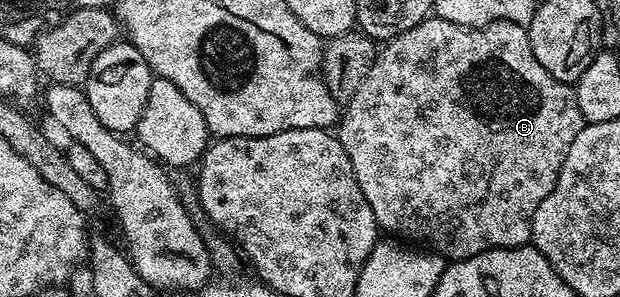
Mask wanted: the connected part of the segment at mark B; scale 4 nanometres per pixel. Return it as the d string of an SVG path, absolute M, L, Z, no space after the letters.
M431 16L416 24L416 28L408 28L408 32L389 39L383 46L386 47L383 50L381 47L375 53L372 68L368 68L368 76L364 76L360 88L356 88L356 96L352 96L336 126L336 136L344 152L348 152L348 160L360 184L360 192L364 192L364 200L368 200L379 227L385 233L386 230L390 233L387 235L397 236L399 239L411 238L414 241L411 243L414 244L427 242L431 246L427 247L435 255L446 260L471 258L485 250L499 250L505 246L527 245L531 241L530 229L536 216L536 208L540 208L540 204L544 204L544 196L554 190L554 179L564 164L564 156L568 148L572 148L572 140L580 136L584 125L574 86L569 82L556 80L556 76L552 76L552 72L548 72L548 68L544 68L544 64L536 60L529 29L515 22L461 26L452 24L452 20Z

